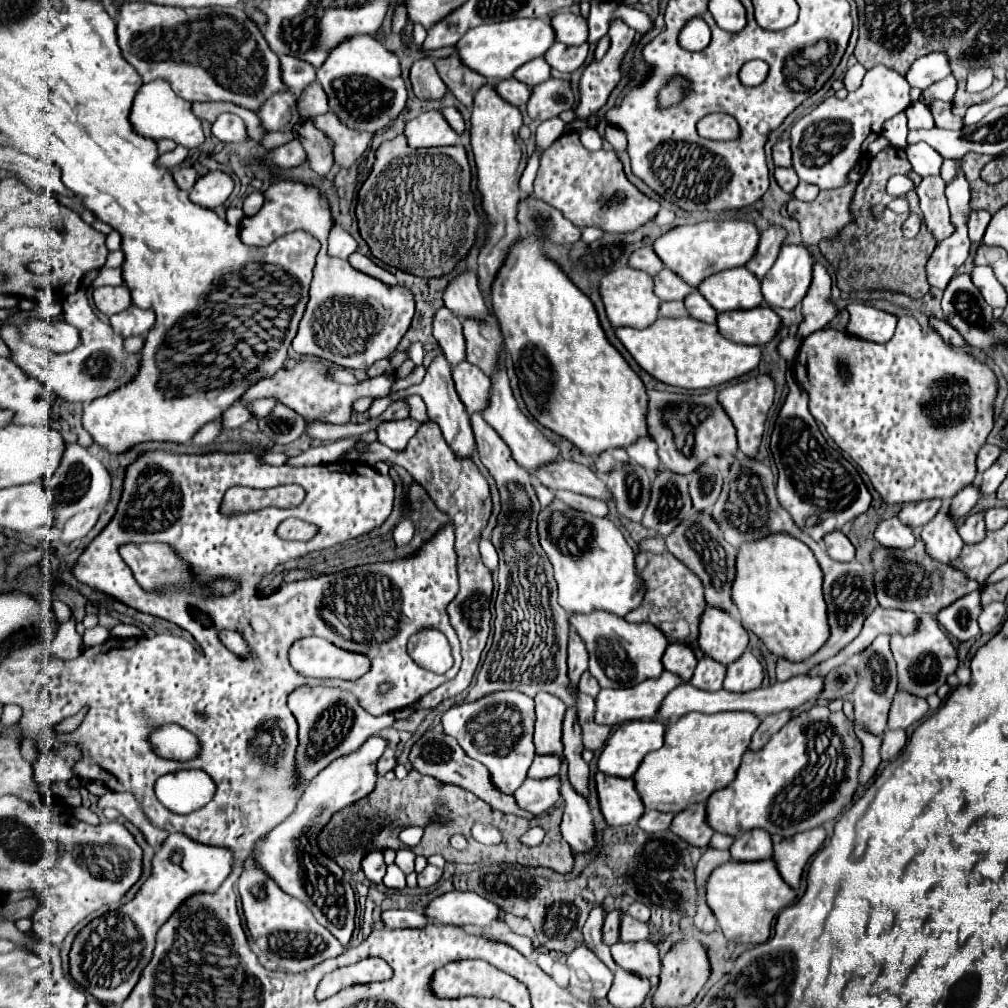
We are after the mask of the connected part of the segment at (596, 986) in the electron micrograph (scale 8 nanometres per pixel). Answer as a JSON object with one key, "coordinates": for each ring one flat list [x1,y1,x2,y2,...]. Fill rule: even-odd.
{"coordinates":[[585,945,577,947,569,957,567,965,573,971,573,983,587,989,595,999,603,999,613,983,613,973,607,965]]}

